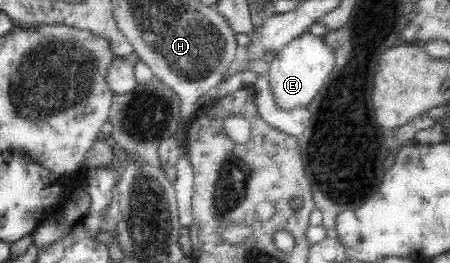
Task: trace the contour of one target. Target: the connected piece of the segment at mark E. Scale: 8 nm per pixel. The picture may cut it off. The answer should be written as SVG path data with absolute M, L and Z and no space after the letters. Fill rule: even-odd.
M308 32L294 37L269 62L266 78L270 85L270 95L276 103L276 107L284 111L291 111L294 107L308 108L332 73L333 64L334 55L322 37L314 36Z

